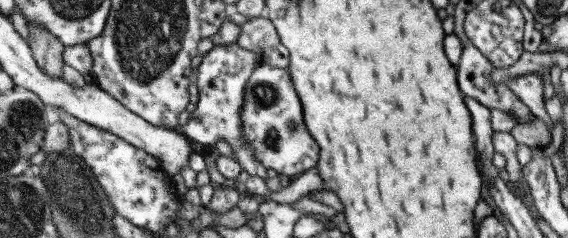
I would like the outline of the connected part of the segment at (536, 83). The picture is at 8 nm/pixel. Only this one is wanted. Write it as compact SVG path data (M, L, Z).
M529 73L525 76L506 80L506 89L509 89L519 102L528 108L532 116L542 120L544 124L552 129L552 122L549 120L543 106L543 84L540 76L536 73Z

